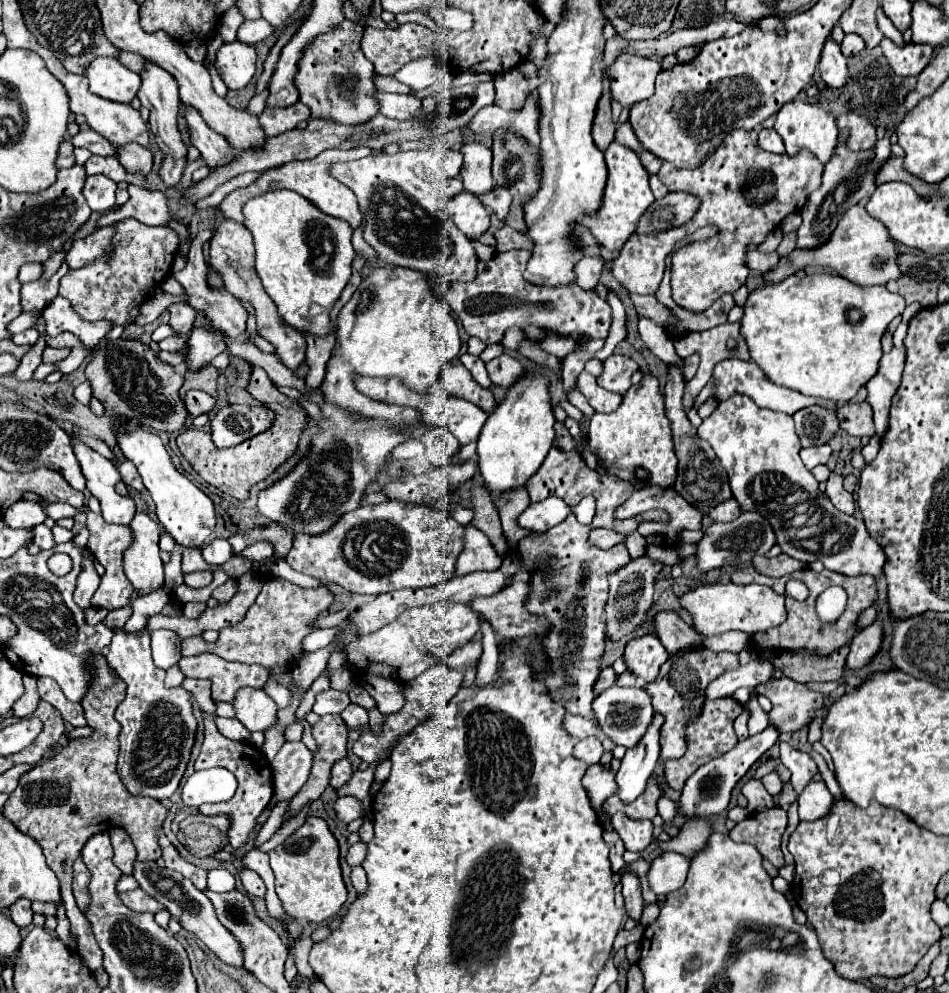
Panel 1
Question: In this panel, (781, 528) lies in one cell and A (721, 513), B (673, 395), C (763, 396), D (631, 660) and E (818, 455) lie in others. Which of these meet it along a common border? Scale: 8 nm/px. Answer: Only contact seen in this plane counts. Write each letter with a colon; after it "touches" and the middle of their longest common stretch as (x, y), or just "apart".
A: touches (738, 503)
B: touches (718, 459)
C: touches (755, 403)
D: apart
E: touches (803, 461)

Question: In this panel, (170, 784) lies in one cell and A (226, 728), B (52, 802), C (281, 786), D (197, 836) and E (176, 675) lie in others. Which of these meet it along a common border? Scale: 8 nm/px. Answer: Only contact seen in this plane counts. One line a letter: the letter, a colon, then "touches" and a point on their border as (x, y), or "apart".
A: apart
B: touches (118, 737)
C: apart
D: apart
E: touches (166, 685)

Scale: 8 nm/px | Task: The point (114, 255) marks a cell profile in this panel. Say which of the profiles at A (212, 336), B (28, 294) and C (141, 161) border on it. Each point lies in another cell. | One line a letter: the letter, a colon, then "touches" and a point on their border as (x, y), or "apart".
A: apart
B: touches (59, 281)
C: apart

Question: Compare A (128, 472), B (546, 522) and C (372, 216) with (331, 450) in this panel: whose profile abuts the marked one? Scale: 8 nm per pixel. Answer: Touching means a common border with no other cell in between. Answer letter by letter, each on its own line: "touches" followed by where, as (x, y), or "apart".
A: apart
B: apart
C: touches (404, 266)

